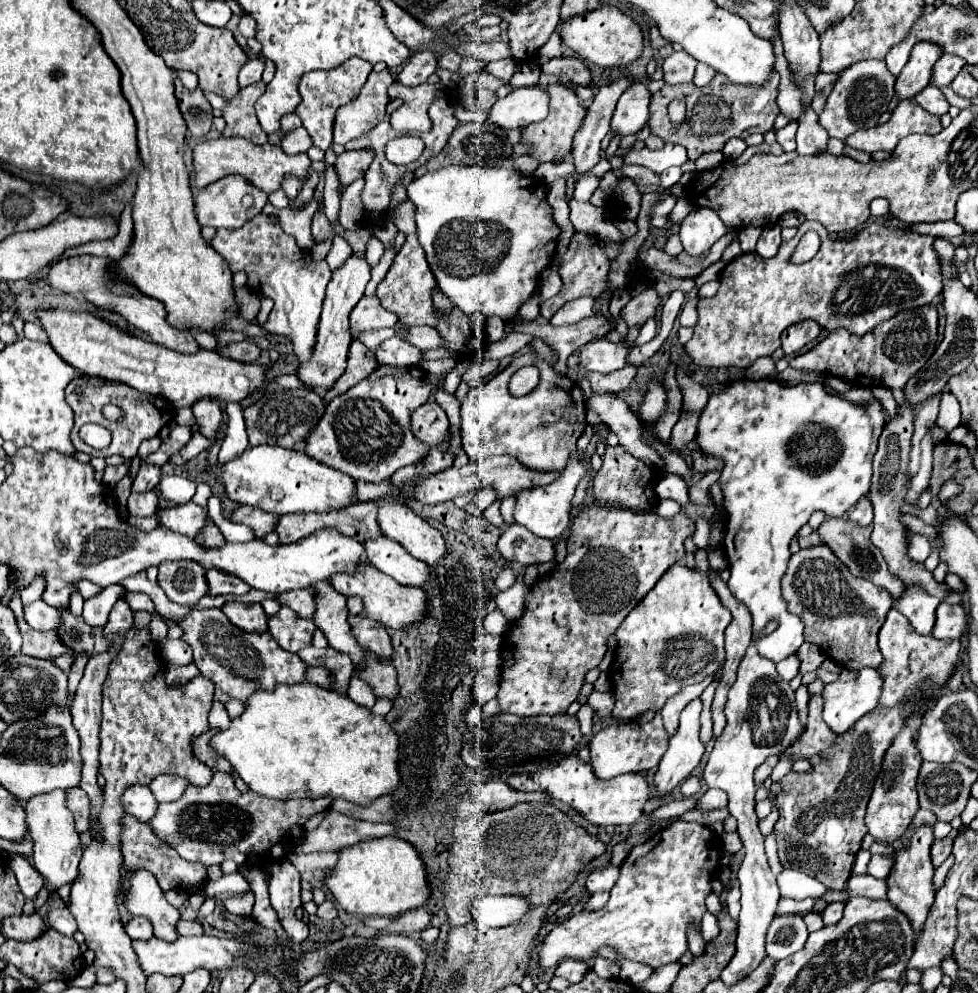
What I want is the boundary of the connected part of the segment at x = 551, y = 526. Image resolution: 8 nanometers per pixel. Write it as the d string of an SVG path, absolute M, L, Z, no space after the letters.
M573 460L573 464L569 464L569 468L565 468L565 472L561 472L561 476L555 482L541 488L519 492L517 508L515 508L515 522L529 528L533 534L541 538L561 538L571 524L571 498L575 494L577 484L583 480L583 476L585 476L585 466Z

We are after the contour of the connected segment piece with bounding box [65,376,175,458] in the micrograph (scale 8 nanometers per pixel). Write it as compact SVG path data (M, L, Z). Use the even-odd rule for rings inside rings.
M79 376L75 380L71 380L65 388L65 398L67 398L67 404L71 406L73 414L75 414L75 426L71 430L71 442L77 450L89 454L89 456L101 456L101 458L107 458L107 456L113 456L113 454L119 454L123 458L135 458L137 456L137 448L143 440L147 438L153 438L161 432L163 426L167 426L171 422L171 418L175 416L175 410L171 408L171 404L163 398L153 398L149 394L139 394L135 388L123 384L123 382L115 382L115 380L105 380L101 376ZM105 404L117 404L121 410L123 410L123 418L117 420L117 422L111 422L103 416L103 406ZM87 422L95 422L95 424L101 424L105 428L111 430L113 434L113 442L103 448L103 450L95 450L91 446L87 446L81 438L79 438L79 428Z

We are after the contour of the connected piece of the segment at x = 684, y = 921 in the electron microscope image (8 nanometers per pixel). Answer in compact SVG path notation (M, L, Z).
M675 822L661 832L657 832L649 842L635 846L627 860L619 868L619 878L611 888L609 902L595 912L579 912L567 920L555 924L555 928L543 938L539 950L539 968L553 970L563 960L581 960L587 962L597 956L599 948L611 946L625 960L641 962L651 968L659 968L671 962L677 962L687 952L687 928L693 924L701 928L701 918L707 912L705 898L713 894L711 882L719 868L723 856L723 844L717 834L707 826L697 822Z

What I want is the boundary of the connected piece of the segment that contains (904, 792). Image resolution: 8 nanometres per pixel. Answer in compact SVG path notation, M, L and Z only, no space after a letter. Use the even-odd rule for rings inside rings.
M917 712L909 718L905 730L897 736L897 740L893 740L889 752L885 754L881 776L877 778L877 784L873 788L873 794L871 794L871 800L867 806L867 816L865 816L865 824L869 828L869 834L875 840L895 842L907 830L907 826L911 824L913 816L919 810L915 782L917 782L919 766L921 766L921 756L913 744L913 736L917 734L919 722L921 722L921 712Z

